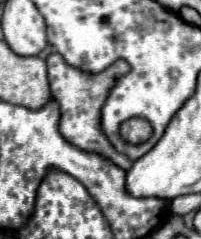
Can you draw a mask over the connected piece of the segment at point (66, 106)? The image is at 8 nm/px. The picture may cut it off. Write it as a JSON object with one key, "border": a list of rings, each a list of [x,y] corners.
{"border":[[[52,53],[48,57],[48,81],[50,81],[52,97],[60,105],[60,135],[78,149],[98,153],[124,171],[132,167],[132,161],[126,155],[112,151],[108,139],[104,139],[104,133],[100,131],[100,127],[96,127],[96,123],[100,123],[100,103],[106,99],[106,93],[112,87],[112,75],[122,75],[128,71],[130,71],[128,63],[116,63],[116,71],[102,71],[100,75],[84,75],[82,71],[68,67],[64,59],[60,59],[60,55]]]}

